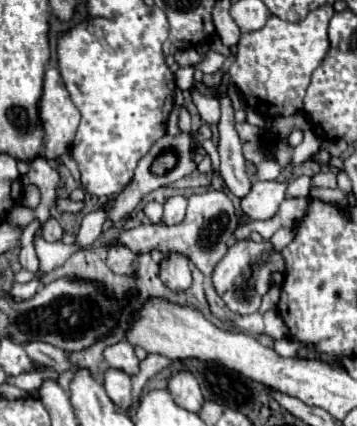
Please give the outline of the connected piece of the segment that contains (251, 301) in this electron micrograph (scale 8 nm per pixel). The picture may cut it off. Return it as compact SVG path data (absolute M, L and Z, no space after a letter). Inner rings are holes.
M243 239L235 241L223 261L213 271L213 287L219 293L219 297L225 301L225 305L239 315L249 315L259 311L261 297L269 291L271 287L271 275L273 273L285 273L285 261L283 255L273 247L269 241L253 241L253 239Z

